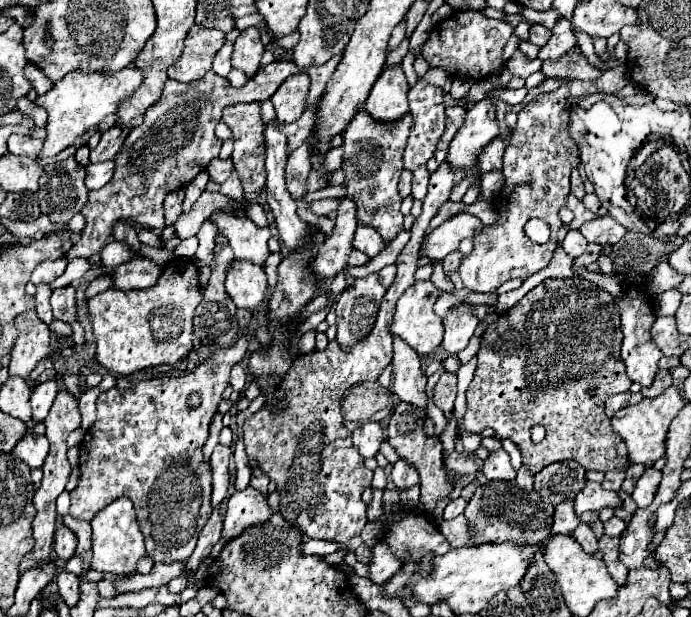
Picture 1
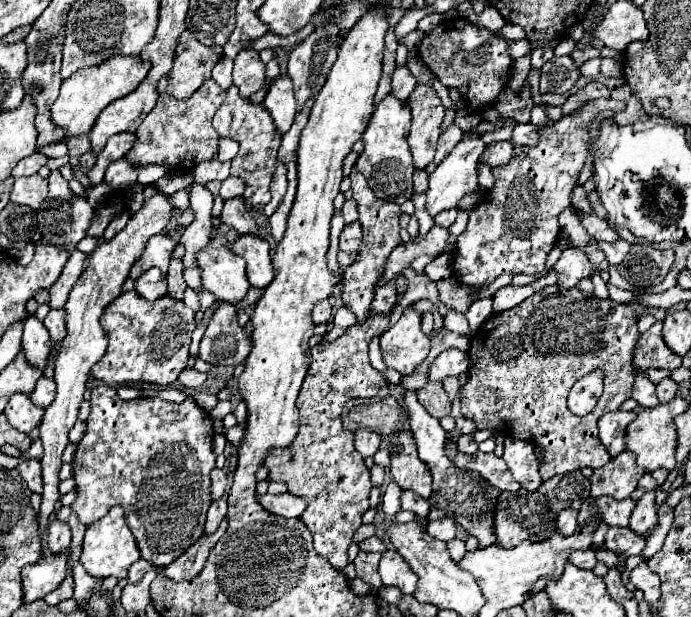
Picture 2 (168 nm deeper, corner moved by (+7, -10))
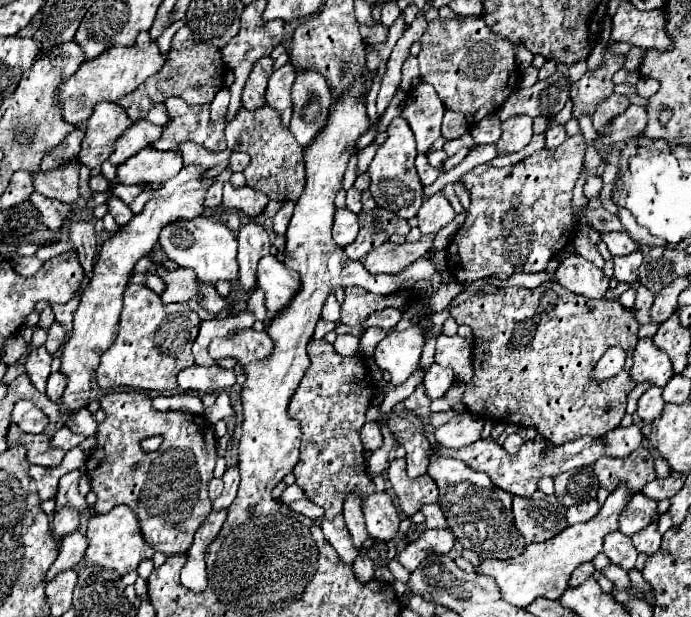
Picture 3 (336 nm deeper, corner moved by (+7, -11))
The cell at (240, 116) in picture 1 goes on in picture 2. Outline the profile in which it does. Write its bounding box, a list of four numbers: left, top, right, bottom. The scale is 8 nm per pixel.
[213,85,281,205]

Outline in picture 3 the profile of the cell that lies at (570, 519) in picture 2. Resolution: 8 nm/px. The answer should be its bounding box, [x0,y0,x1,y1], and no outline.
[567,498,601,524]

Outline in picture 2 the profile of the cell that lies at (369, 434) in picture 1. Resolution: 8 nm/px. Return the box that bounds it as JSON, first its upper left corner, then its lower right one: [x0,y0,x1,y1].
[355,431,381,457]

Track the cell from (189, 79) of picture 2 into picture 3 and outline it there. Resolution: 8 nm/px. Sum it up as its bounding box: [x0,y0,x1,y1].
[115,26,225,120]

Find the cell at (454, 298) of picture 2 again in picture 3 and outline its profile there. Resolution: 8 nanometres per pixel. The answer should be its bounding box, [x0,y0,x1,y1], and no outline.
[451,280,639,444]

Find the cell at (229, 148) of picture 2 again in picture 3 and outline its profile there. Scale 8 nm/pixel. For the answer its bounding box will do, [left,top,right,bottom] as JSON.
[229,152,249,172]

